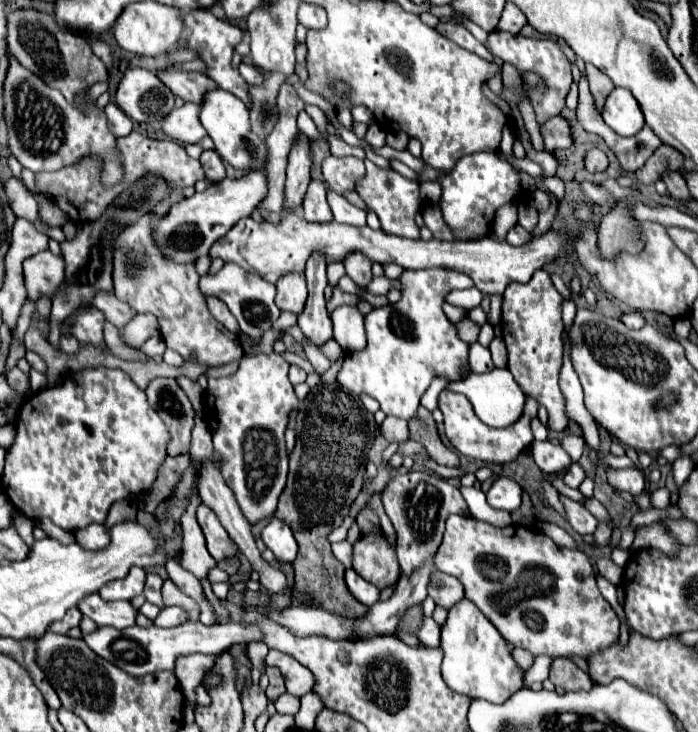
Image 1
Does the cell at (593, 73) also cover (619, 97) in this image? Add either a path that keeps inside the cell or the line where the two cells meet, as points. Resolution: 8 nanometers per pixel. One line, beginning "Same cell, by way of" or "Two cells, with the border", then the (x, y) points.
Two cells, with the border (600, 110), (604, 107), (606, 98), (610, 95), (610, 92), (612, 92), (612, 90), (615, 87)

